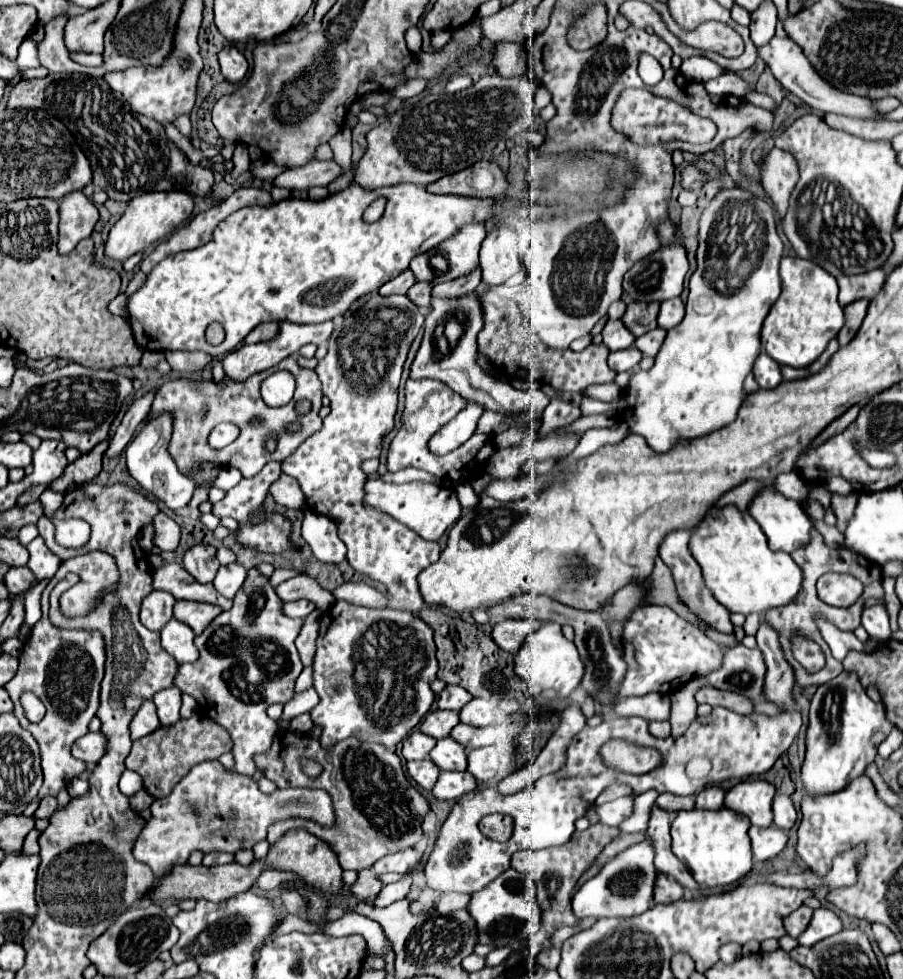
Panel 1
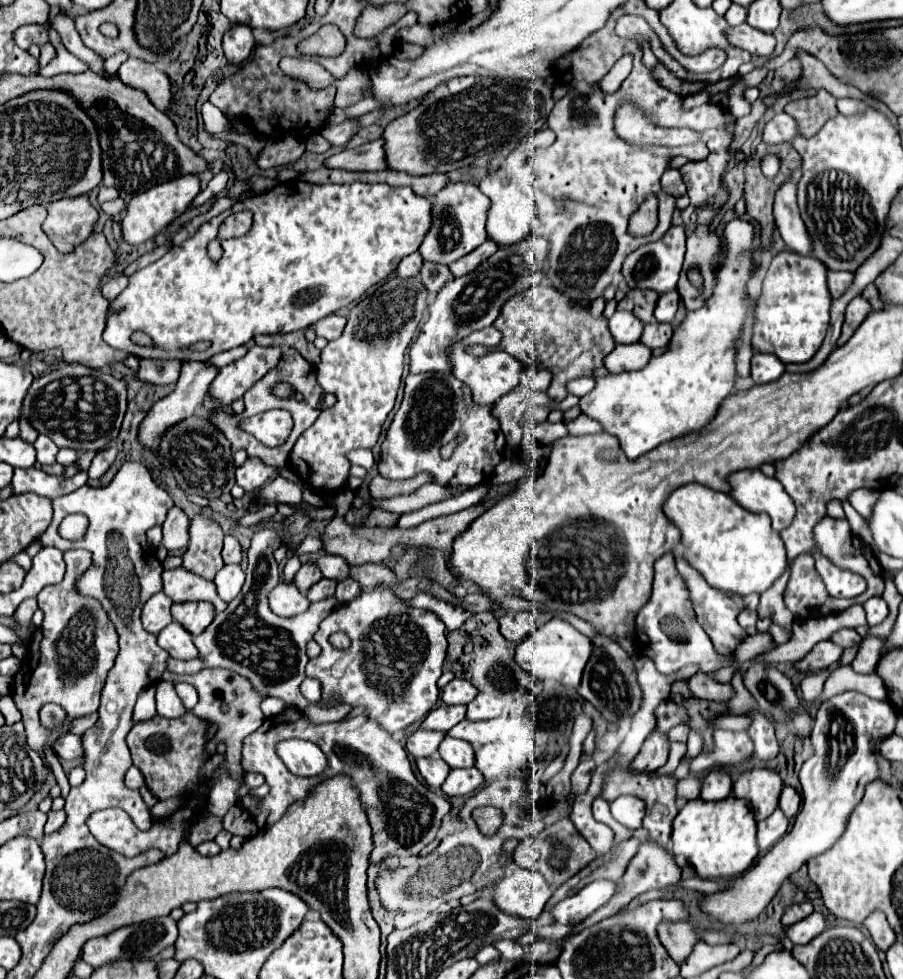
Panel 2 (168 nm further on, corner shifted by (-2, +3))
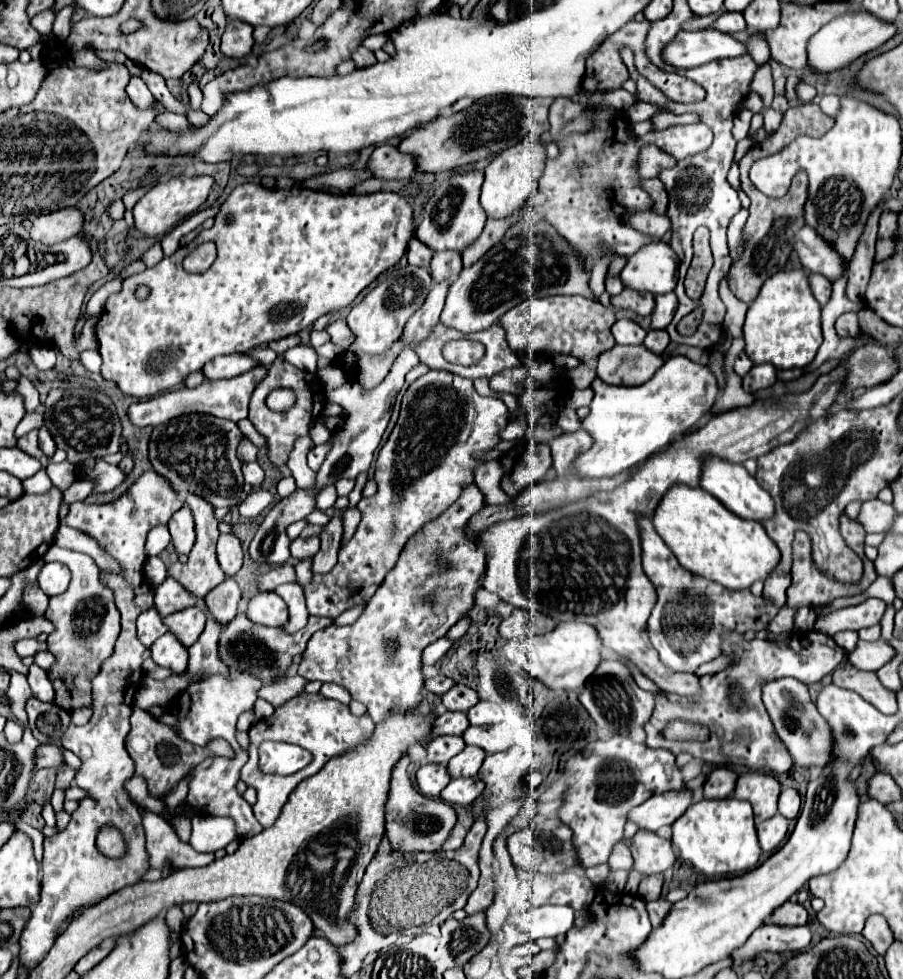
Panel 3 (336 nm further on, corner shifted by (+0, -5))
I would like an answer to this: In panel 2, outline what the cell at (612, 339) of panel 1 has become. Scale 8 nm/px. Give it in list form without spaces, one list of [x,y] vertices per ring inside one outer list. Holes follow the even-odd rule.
[[[616,311],[610,317],[610,333],[616,343],[636,343],[644,331],[644,323],[628,311]]]

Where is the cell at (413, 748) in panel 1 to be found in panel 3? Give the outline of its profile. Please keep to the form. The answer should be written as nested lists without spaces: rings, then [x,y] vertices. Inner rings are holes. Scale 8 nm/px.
[[[434,737],[426,745],[426,759],[428,763],[448,763],[456,753],[464,747],[462,737]]]

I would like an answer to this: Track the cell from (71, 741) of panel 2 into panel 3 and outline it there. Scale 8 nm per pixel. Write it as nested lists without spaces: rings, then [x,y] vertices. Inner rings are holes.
[[[60,743],[40,745],[36,749],[36,769],[42,767],[62,767],[64,765],[64,749]]]

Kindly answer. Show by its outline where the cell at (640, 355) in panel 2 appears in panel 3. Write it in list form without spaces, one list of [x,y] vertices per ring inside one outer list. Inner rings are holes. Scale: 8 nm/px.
[[[616,345],[598,357],[596,373],[610,385],[642,385],[662,363],[664,359],[644,345]]]

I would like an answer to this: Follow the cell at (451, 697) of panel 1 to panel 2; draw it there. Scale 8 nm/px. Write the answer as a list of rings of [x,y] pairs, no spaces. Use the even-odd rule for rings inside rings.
[[[454,679],[442,689],[442,701],[446,705],[468,705],[476,695],[478,689],[464,679]]]

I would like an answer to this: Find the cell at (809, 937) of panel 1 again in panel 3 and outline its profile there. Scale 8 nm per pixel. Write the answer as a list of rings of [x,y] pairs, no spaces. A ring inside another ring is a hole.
[[[762,925],[758,927],[748,943],[744,943],[740,949],[732,953],[734,963],[742,963],[746,959],[752,959],[760,951],[804,951],[810,945],[812,933],[808,925],[804,927],[780,927],[780,925]]]

